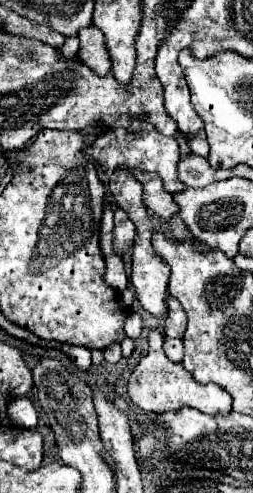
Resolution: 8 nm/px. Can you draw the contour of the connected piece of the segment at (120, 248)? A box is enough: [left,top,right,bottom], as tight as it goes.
[115,210,135,254]

